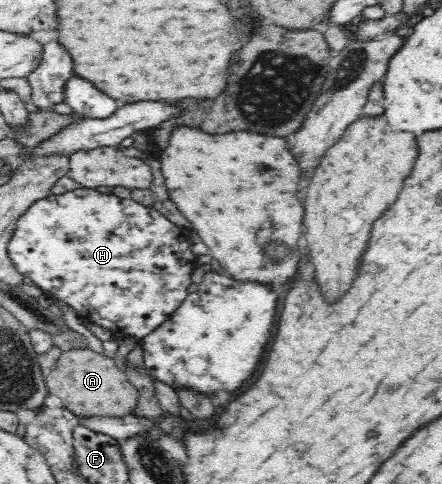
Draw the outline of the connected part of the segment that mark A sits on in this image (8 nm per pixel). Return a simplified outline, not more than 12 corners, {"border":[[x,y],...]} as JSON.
{"border":[[62,352],[44,383],[79,417],[122,418],[138,389],[114,358]]}

